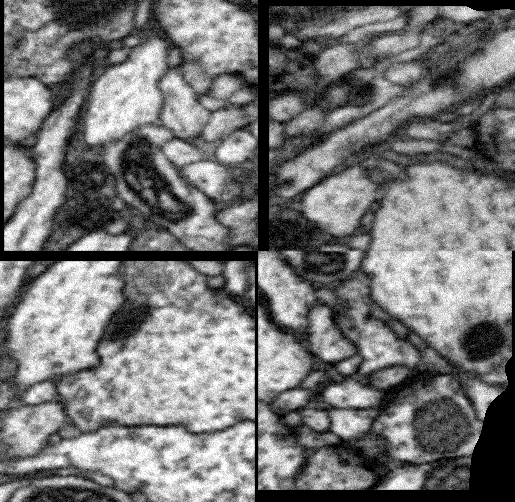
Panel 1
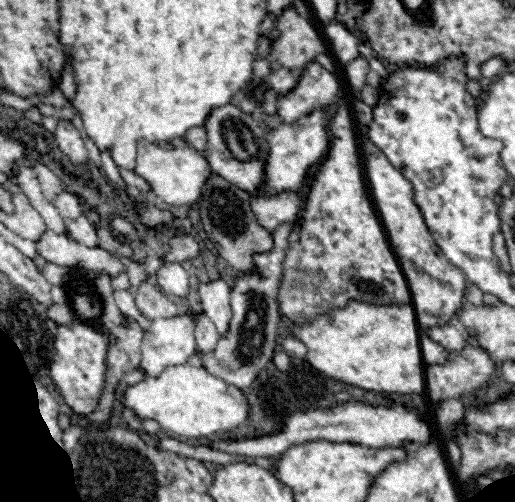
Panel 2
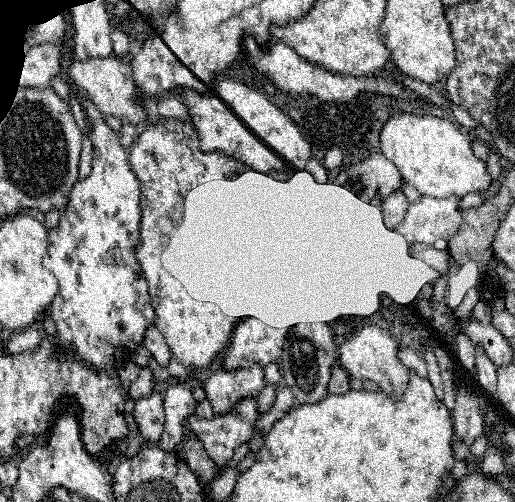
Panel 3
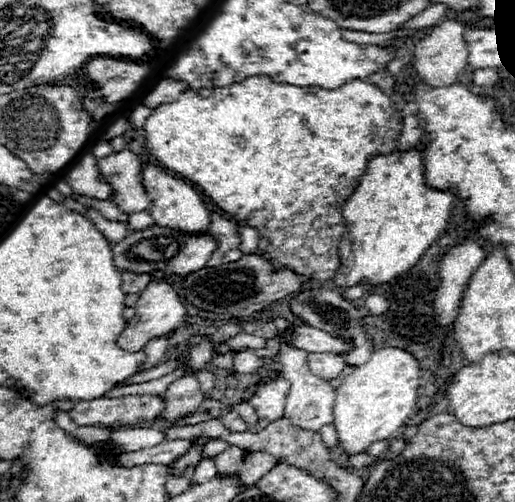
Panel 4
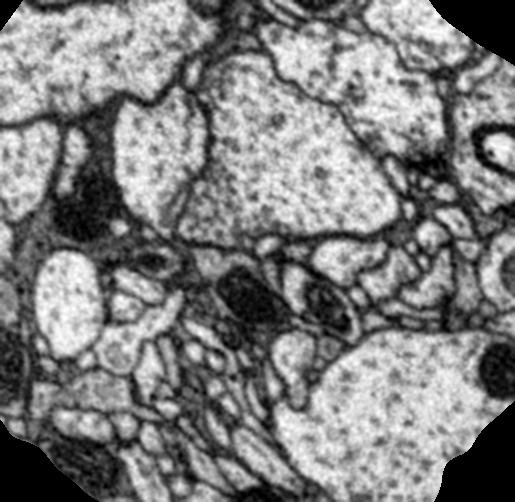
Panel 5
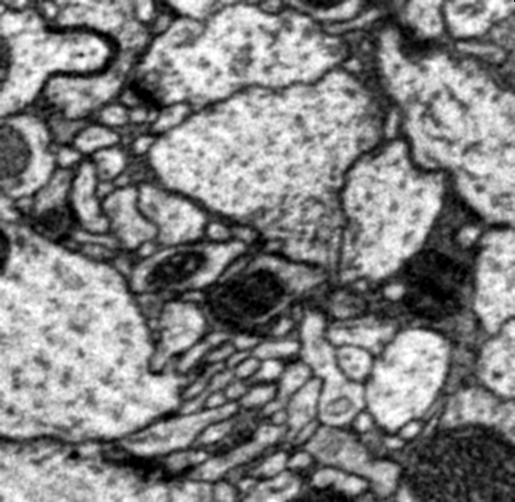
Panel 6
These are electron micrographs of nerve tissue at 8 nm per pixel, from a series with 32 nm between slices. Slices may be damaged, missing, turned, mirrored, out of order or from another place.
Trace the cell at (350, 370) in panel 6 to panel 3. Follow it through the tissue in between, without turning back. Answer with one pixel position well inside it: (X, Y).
(395, 208)

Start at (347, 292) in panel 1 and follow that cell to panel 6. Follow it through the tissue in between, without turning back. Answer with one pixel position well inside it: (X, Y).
(86, 208)

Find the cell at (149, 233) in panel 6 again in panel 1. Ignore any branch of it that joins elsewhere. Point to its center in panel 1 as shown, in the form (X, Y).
(325, 341)

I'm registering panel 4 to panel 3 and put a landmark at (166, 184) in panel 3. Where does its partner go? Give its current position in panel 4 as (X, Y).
(332, 116)

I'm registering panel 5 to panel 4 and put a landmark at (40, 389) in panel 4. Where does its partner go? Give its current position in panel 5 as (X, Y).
(345, 491)

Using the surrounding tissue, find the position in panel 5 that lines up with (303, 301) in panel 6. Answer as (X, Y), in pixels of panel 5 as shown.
(194, 276)

